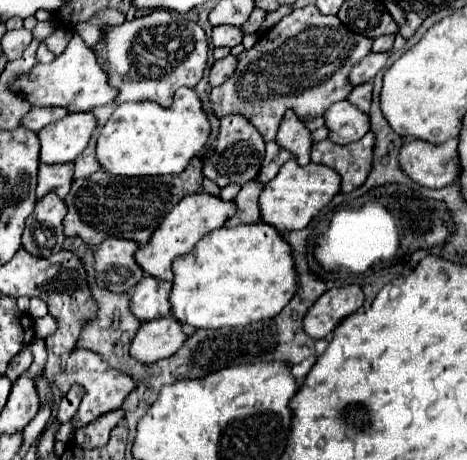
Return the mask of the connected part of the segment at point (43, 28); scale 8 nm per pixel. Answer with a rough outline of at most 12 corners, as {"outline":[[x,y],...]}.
{"outline":[[38,22],[33,39],[43,41],[55,28],[50,22]]}

